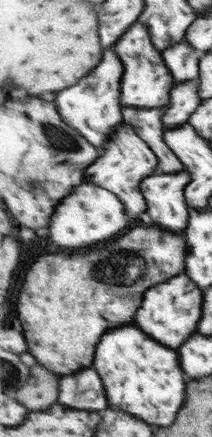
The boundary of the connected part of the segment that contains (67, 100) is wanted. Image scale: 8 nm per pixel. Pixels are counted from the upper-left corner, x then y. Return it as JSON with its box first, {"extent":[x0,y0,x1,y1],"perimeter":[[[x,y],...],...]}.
{"extent":[56,50,124,148],"perimeter":[[[108,50],[104,54],[104,62],[100,62],[100,66],[92,72],[92,80],[84,78],[84,82],[78,82],[76,86],[60,92],[56,98],[56,106],[58,106],[58,112],[64,116],[64,122],[74,126],[96,148],[102,148],[102,146],[107,148],[112,134],[119,128],[118,124],[124,124],[124,118],[122,118],[124,106],[120,106],[123,104],[120,102],[122,74],[124,74],[124,66],[120,58],[116,56],[114,50]]]}

